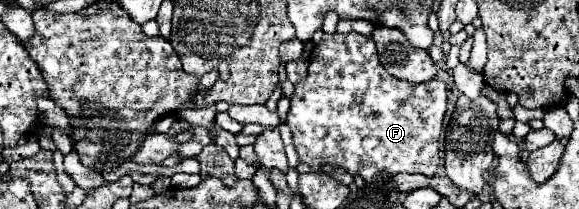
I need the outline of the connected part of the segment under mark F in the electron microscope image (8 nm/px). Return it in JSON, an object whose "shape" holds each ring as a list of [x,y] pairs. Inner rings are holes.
{"shape":[[[357,32],[351,34],[323,34],[323,40],[313,48],[311,58],[309,58],[309,78],[303,80],[303,84],[295,86],[295,94],[291,98],[291,108],[287,114],[287,126],[293,132],[293,142],[295,150],[299,154],[299,162],[309,164],[311,168],[317,168],[321,164],[333,164],[343,170],[347,170],[351,176],[361,176],[367,184],[375,182],[377,176],[381,178],[391,178],[393,174],[407,172],[407,174],[423,174],[423,176],[435,176],[435,170],[439,166],[439,136],[443,130],[443,116],[445,116],[445,106],[447,106],[447,88],[445,82],[439,78],[433,78],[423,84],[411,84],[407,80],[395,80],[389,76],[389,72],[383,68],[383,64],[377,58],[377,50],[373,44],[371,36],[363,36]]]}

